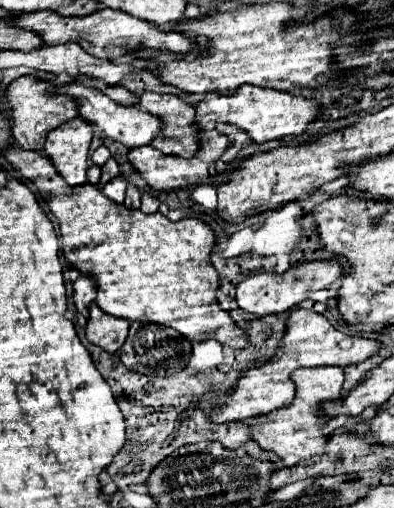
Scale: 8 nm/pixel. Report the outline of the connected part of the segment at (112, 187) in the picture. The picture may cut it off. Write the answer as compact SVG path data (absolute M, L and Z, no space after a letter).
M115 177L115 179L111 179L105 187L103 187L103 193L111 199L111 201L115 201L115 203L123 203L123 199L125 199L125 187L127 187L127 181L125 181L125 177Z

